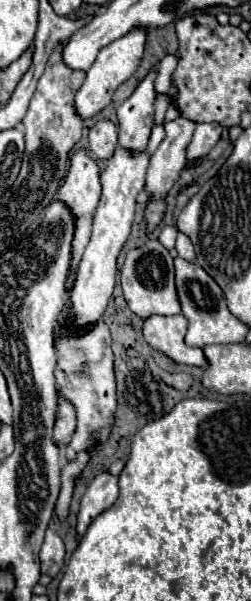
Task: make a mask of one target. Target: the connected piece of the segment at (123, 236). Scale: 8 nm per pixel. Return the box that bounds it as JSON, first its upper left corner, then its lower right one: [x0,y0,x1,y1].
[58,149,148,337]

